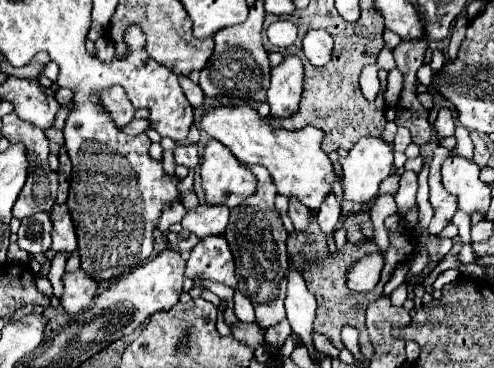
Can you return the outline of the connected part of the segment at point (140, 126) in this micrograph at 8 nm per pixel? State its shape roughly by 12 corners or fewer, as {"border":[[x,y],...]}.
{"border":[[132,120],[124,132],[140,134],[152,128],[150,120]]}

